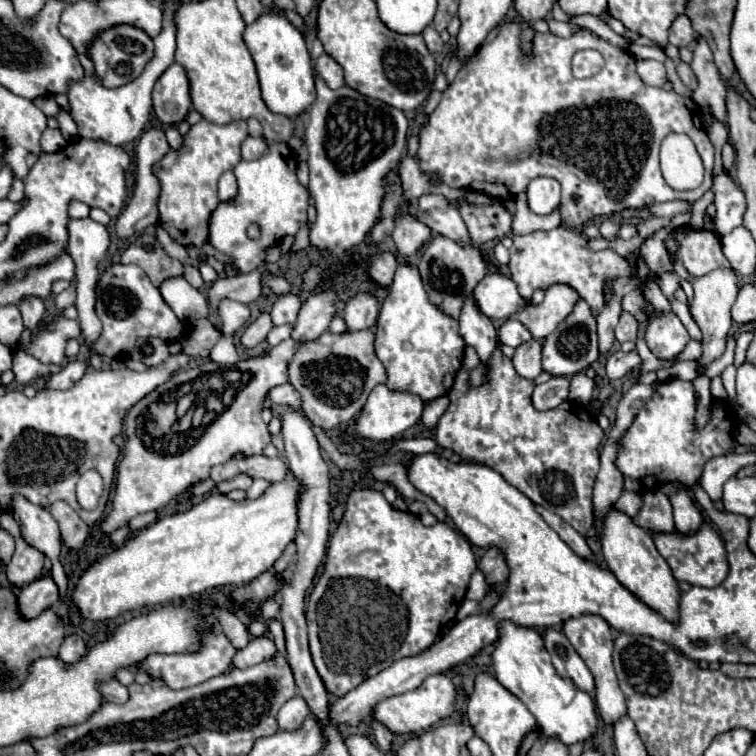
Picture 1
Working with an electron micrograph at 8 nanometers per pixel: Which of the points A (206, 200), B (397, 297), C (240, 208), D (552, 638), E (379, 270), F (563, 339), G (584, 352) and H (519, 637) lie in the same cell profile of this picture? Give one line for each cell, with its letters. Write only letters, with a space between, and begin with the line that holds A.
A
B
C
D
E
F G
H

